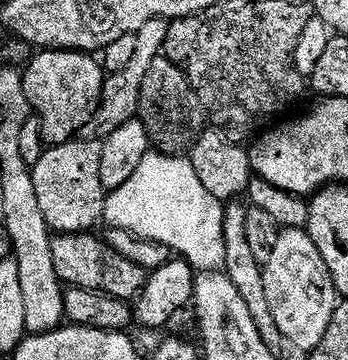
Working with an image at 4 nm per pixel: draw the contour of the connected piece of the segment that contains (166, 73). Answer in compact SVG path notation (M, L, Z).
M165 55L153 59L145 80L141 82L141 103L137 119L149 135L151 149L166 154L186 154L205 129L202 103L197 99L181 67L177 67Z

